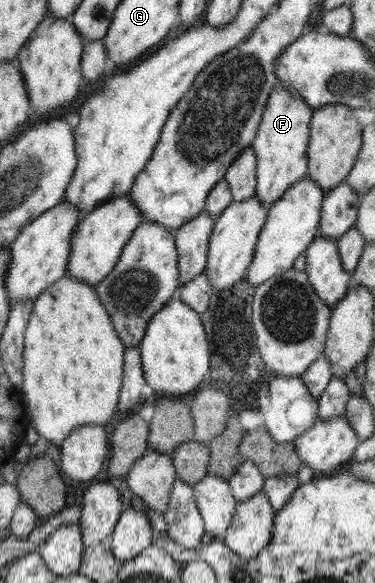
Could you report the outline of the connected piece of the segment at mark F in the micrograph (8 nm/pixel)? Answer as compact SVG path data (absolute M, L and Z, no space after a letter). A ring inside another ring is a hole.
M280 81L270 91L268 103L251 145L257 159L255 197L264 206L271 206L293 183L306 177L309 127L313 111L299 95L291 93Z

